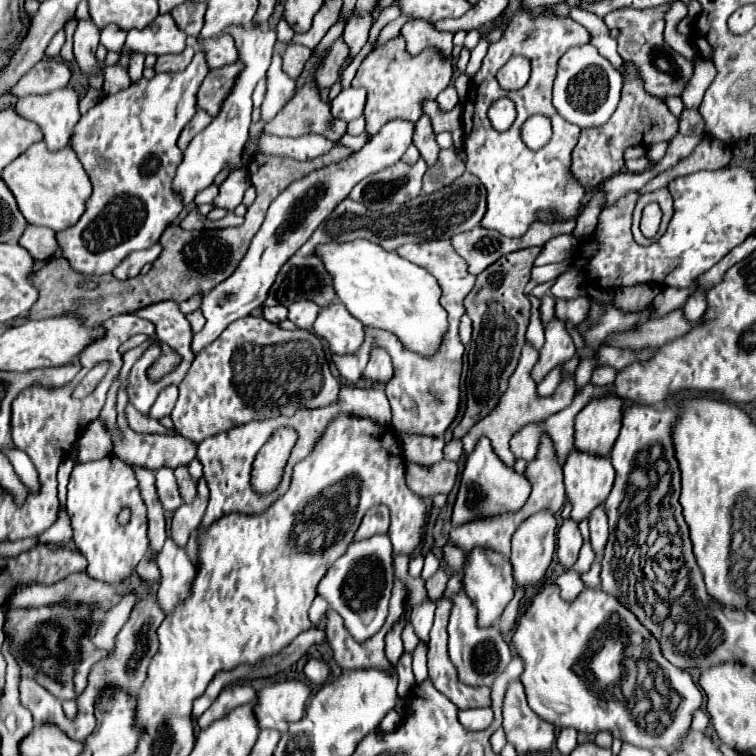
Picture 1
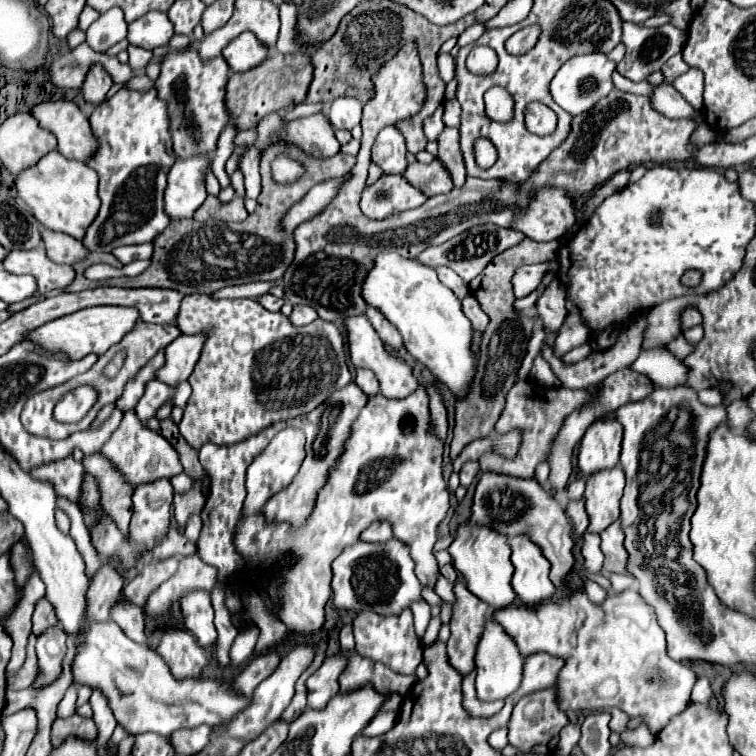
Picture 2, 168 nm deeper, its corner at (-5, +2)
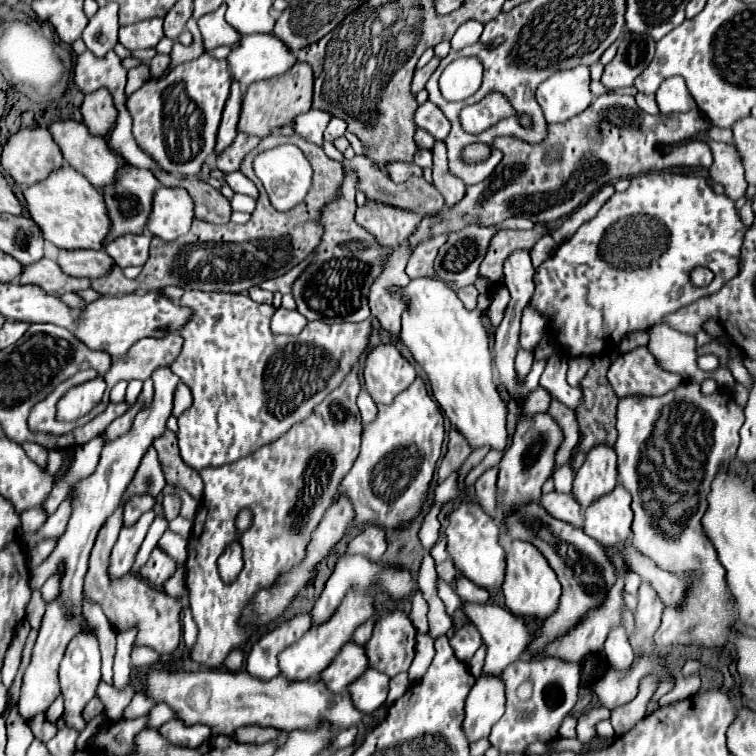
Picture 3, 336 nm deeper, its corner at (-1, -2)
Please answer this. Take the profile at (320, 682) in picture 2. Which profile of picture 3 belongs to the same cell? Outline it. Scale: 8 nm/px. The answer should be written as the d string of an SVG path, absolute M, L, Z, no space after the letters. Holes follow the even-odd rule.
M348 642L342 646L340 654L332 660L332 664L320 674L320 678L326 680L326 686L332 692L346 692L348 686L358 680L366 670L368 670L368 656L366 656L366 648L356 644L356 642Z

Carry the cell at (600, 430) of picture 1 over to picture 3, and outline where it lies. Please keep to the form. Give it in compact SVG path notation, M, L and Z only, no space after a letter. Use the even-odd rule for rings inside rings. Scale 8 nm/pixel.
M598 446L586 456L586 462L574 476L572 494L576 496L578 504L586 510L594 500L614 490L618 484L618 470L616 470L616 452L614 448Z

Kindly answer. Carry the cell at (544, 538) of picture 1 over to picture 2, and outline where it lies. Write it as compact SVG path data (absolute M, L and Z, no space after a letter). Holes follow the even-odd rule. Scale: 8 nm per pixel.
M514 536L510 540L512 546L512 564L514 564L514 576L512 576L512 588L526 604L538 604L546 598L550 598L556 588L548 578L550 562L544 558L542 548L534 544L528 536Z

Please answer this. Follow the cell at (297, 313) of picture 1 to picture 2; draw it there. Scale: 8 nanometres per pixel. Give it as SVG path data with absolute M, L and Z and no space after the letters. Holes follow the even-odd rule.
M294 306L292 314L290 314L290 322L292 322L294 326L306 326L306 324L314 322L316 318L318 318L318 314L316 314L316 310L310 308L310 306Z

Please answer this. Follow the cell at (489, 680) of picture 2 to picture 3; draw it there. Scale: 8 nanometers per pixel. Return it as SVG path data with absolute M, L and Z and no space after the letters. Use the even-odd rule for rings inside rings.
M480 676L472 686L466 706L462 732L468 742L488 738L492 726L504 714L504 688L500 676Z

